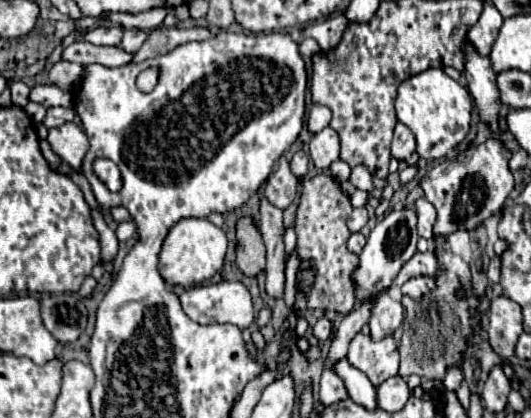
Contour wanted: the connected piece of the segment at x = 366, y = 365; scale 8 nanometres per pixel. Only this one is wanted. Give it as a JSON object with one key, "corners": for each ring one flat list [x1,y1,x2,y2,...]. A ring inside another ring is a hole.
{"corners":[[357,334,349,344,347,362,367,374,373,386,379,386,399,370,399,346,393,336,375,342,371,336]]}

